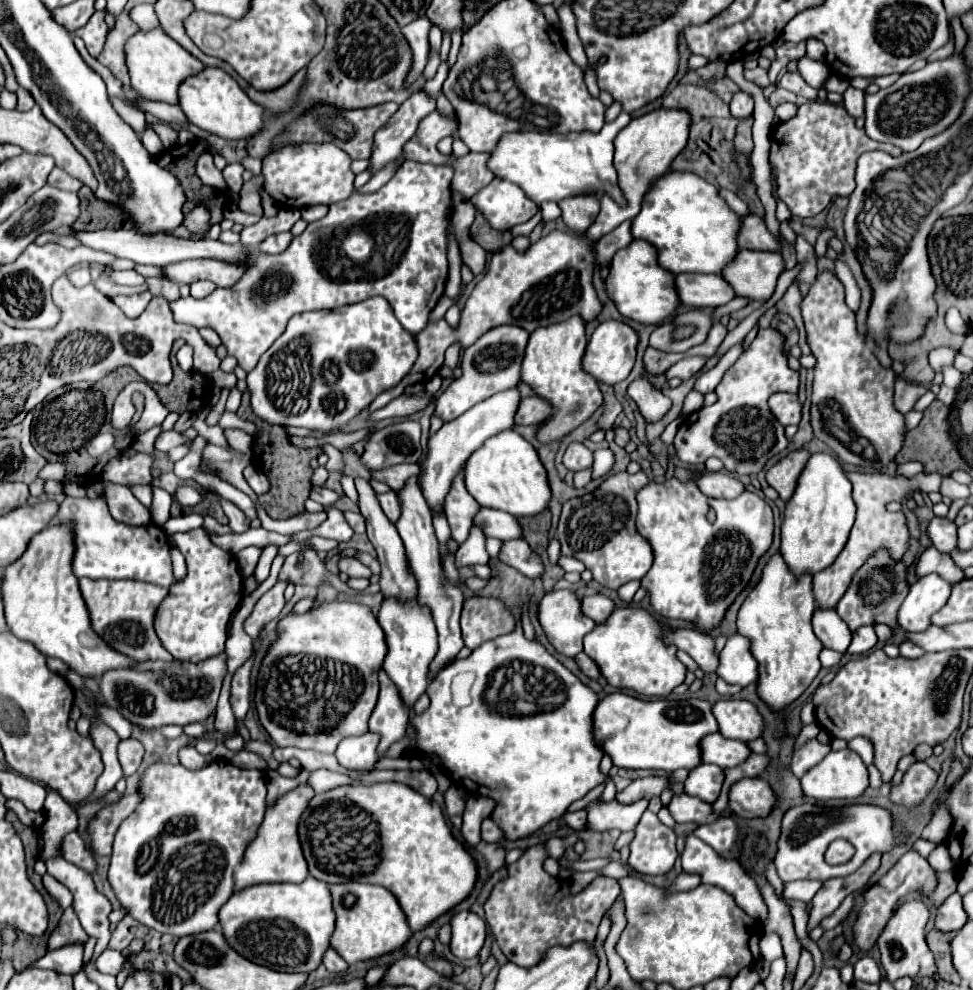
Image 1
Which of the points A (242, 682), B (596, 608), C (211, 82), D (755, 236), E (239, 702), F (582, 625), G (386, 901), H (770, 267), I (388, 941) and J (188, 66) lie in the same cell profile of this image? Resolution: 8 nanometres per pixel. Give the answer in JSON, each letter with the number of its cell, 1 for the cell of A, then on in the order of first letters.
{"A":1,"B":2,"C":3,"D":4,"E":1,"F":5,"G":6,"H":7,"I":6,"J":8}

